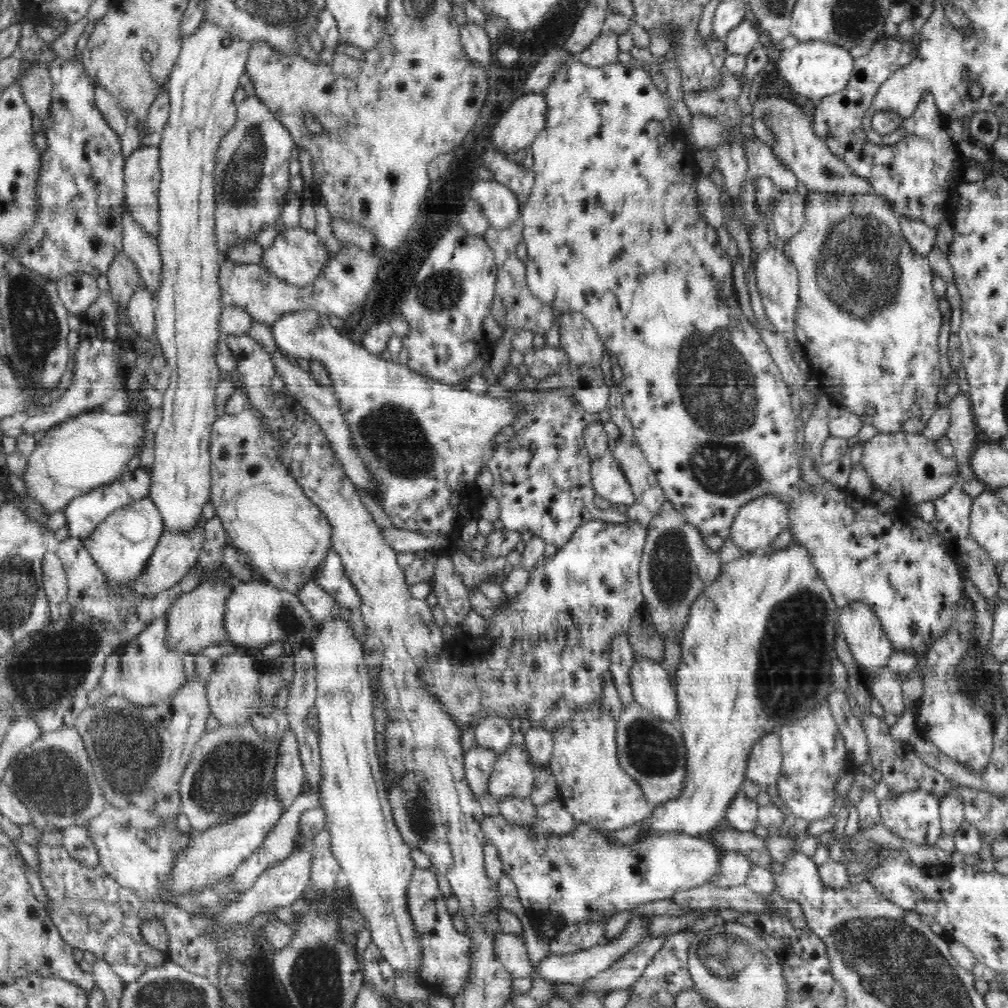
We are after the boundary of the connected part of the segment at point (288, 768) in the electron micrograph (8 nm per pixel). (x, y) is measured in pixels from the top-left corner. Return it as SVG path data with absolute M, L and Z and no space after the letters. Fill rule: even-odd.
M286 728L282 742L278 748L278 764L275 768L273 787L275 796L283 808L290 805L301 795L305 789L303 764L299 755L296 736L290 728Z

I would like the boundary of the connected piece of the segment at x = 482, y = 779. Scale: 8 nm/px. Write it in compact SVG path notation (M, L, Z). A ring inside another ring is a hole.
M476 741L473 742L470 749L465 753L464 770L468 785L472 789L472 793L476 795L476 799L480 802L480 797L487 789L489 778L494 768L494 763L497 759L496 751L478 745Z

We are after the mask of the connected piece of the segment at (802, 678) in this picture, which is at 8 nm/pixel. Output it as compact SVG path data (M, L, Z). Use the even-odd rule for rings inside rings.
M794 542L791 546L786 546L784 549L776 550L776 549L766 549L764 551L754 551L749 552L748 555L744 555L740 557L738 560L735 560L731 563L724 563L721 568L722 572L720 572L720 576L718 576L718 580L714 582L714 584L710 584L701 594L698 596L698 599L692 604L690 610L690 617L685 629L681 632L681 650L682 650L682 662L680 662L679 667L677 668L676 674L674 674L674 683L675 688L677 689L677 703L679 710L679 720L678 726L682 732L682 736L684 739L684 745L686 745L686 758L687 758L687 766L686 766L686 784L684 784L684 790L680 792L680 796L675 799L669 800L668 802L662 803L661 805L655 806L655 809L652 811L652 814L646 818L644 823L644 834L639 837L647 837L648 835L657 835L658 833L684 833L690 836L708 838L710 834L716 829L719 829L725 822L725 814L728 808L728 805L731 803L733 796L736 796L740 790L743 789L742 781L744 780L745 770L748 762L748 757L750 751L752 750L752 745L762 736L768 735L770 732L778 732L782 726L789 724L792 720L800 720L800 718L804 718L809 713L812 713L815 708L818 708L820 704L827 702L827 698L829 692L831 691L830 686L832 686L832 662L837 660L837 656L835 654L835 637L836 637L836 628L838 627L838 619L839 619L839 609L836 607L834 603L832 594L828 591L828 588L825 586L823 579L820 577L818 573L818 569L814 567L814 563L812 563L812 557L808 555L808 549L801 545L798 542Z

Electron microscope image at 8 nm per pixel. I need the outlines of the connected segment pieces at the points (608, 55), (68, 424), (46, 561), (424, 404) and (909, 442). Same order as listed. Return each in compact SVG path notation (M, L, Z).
M604 29L600 36L588 48L575 56L582 64L592 67L604 67L607 64L616 62L618 56L618 35L614 31Z
M84 412L57 424L35 444L22 479L26 493L40 503L48 515L64 509L72 497L111 483L127 471L130 458L141 451L144 438L142 418L129 413Z
M46 551L42 563L43 586L51 607L57 612L58 605L68 597L69 587L62 561L56 551Z
M314 310L296 311L278 317L271 326L275 343L291 359L306 358L324 363L332 377L334 396L340 401L344 421L352 431L352 441L358 447L364 463L368 465L372 479L376 481L373 496L380 499L395 528L427 532L440 532L454 546L460 541L460 533L476 512L478 520L480 497L476 476L487 466L497 447L492 439L502 428L511 426L519 408L507 397L493 398L487 393L475 394L458 385L430 380L420 373L396 361L388 361L368 352L362 344L356 344L342 336L327 315Z
M908 432L878 433L864 444L860 462L863 464L875 492L894 488L896 484L908 485L908 496L912 499L932 501L965 480L958 470L955 457L940 453L934 442L923 434Z

